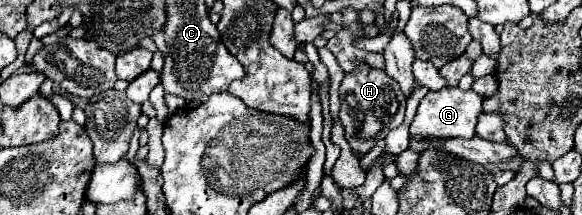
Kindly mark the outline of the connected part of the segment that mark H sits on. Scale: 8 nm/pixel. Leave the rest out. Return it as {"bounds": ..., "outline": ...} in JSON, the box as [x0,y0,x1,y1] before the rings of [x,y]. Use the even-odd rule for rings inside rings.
{"bounds":[338,64,406,154],"outline":[[[366,64],[358,66],[356,72],[344,76],[342,84],[340,84],[340,112],[338,112],[338,118],[344,126],[344,138],[348,140],[352,152],[356,154],[368,154],[376,142],[372,140],[362,140],[360,138],[360,132],[356,130],[356,114],[358,112],[374,112],[374,114],[382,114],[382,116],[388,116],[388,122],[382,126],[382,130],[378,132],[376,140],[382,140],[386,138],[386,134],[392,130],[392,128],[398,128],[402,122],[404,122],[404,110],[406,110],[406,96],[402,94],[402,90],[398,88],[396,80],[392,80],[384,70],[376,70],[376,68],[368,68]]]}

